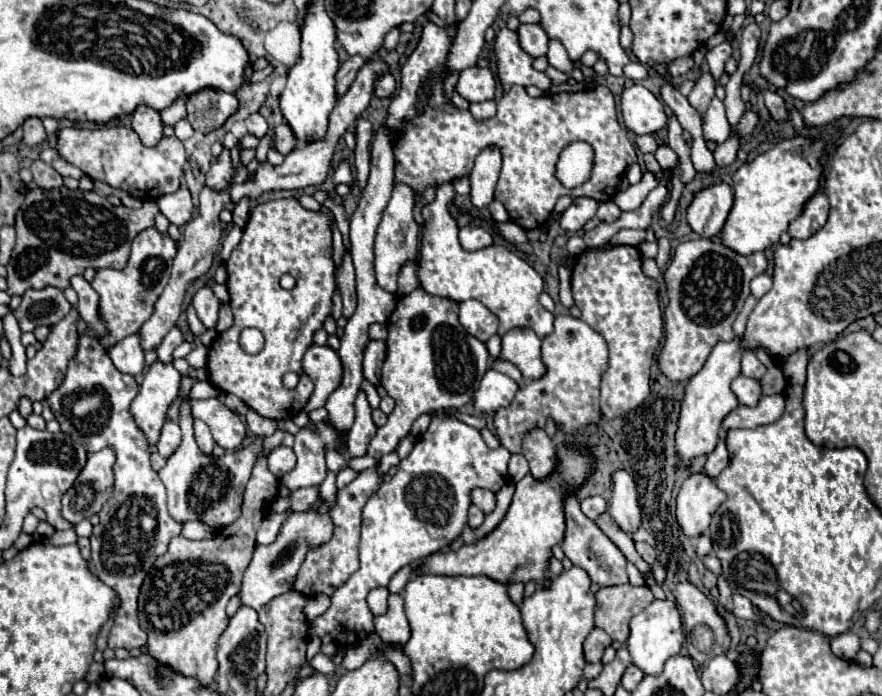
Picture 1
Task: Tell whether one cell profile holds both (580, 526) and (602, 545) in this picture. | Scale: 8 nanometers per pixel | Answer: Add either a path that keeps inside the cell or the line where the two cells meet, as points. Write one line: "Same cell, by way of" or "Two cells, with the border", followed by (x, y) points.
Same cell, by way of (594, 531)

